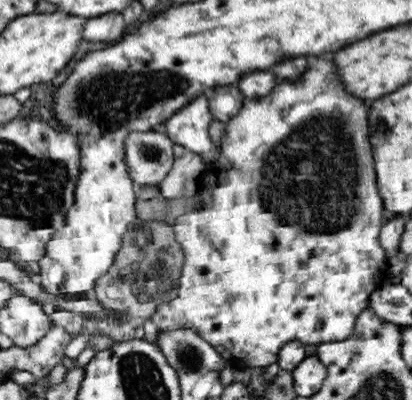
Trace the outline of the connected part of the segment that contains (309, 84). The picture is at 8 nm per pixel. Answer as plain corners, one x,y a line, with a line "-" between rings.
316,56
314,60
310,60
306,72
302,72
296,80
284,80
277,79
275,85
272,87
271,91
268,91
268,94
258,97
257,99
248,99
245,98
244,104
236,117
230,118
226,121
225,132
221,137
220,144
217,147
214,157
210,162
206,164
206,168
203,170
202,174
202,194
199,198
199,206
192,212
184,213
178,218
176,218
175,224
172,226
175,234
175,239
177,244
181,245
181,250
183,251
183,267
181,268
181,277
179,278
179,289
178,294
175,299
168,301
165,305
160,306
156,309
156,312
152,314
151,320
156,324
158,330
160,329
171,329
171,328
194,328
200,336
210,343
214,349
228,360
229,363
235,364
236,366
245,367
245,368
254,368
255,366
268,367
274,362
277,361
278,353
280,347
283,344
286,344
290,341
300,341
304,344
316,344
319,345
323,342
342,342
342,340
350,338
354,334
356,319
360,314
362,309
368,307
368,298
371,295
371,292
374,292
378,286
382,286
383,270
385,266
385,259
387,258
383,247
379,241
379,232
382,222
382,210
384,210
384,201
380,196
378,187
377,187
377,174
375,173
375,164
372,160
372,144
370,144
370,128
368,128
368,106
364,104
362,98
354,96
354,94
348,94
346,92
346,86
342,84
342,78
338,74
338,66
336,66
336,60
332,58
324,58
324,56

